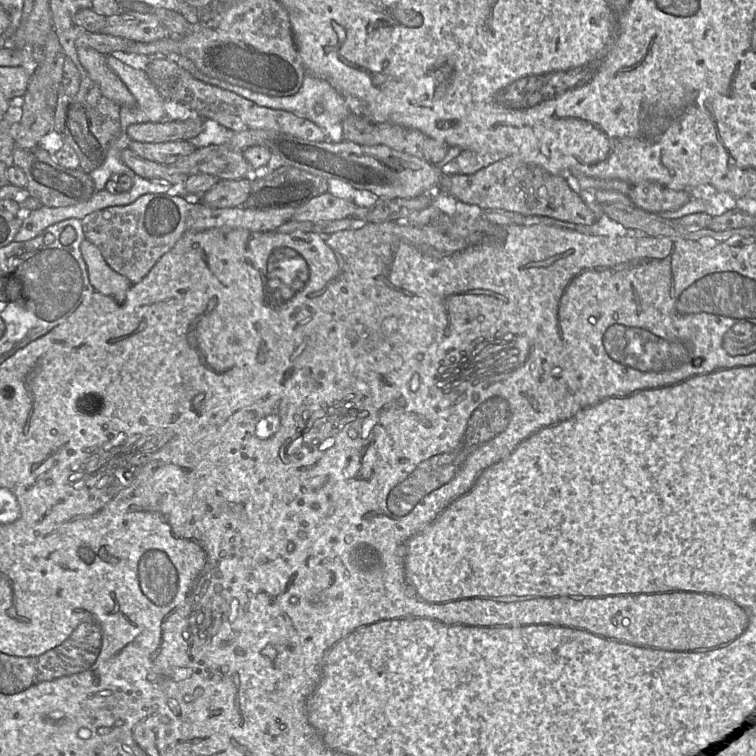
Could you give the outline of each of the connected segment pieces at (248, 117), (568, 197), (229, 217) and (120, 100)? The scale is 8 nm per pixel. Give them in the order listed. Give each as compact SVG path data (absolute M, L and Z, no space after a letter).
M166 56L152 57L144 71L164 100L179 102L191 109L194 114L204 119L213 120L233 132L268 130L307 141L324 142L327 140L324 132L310 120L298 117L288 111L258 106L231 91L206 84L195 79L191 73Z
M515 157L503 158L470 175L442 173L440 183L434 191L443 191L461 202L477 205L483 211L503 209L583 225L591 225L596 220L570 178L551 174L539 166L527 164Z
M179 192L145 194L131 204L112 206L95 211L82 220L84 236L101 252L107 264L127 277L134 285L139 283L156 262L186 233L213 228L245 229L254 232L275 231L292 217L296 208L253 210L244 206L235 208L209 208L199 200Z
M89 47L77 48L78 59L90 78L98 85L101 93L120 107L133 107L135 97L120 78L109 68L107 55Z

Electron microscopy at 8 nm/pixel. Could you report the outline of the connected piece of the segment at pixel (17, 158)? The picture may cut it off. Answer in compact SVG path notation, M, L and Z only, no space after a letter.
M39 145L30 148L15 146L12 163L20 168L26 178L26 192L45 207L67 207L88 201L96 192L89 173L82 169L68 169L59 165L54 157Z

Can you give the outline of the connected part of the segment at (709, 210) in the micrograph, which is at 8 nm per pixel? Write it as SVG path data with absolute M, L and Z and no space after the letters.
M691 189L691 199L675 211L659 213L668 219L679 219L688 214L705 212L711 217L719 216L736 207L736 198L730 194L721 194L707 189Z

